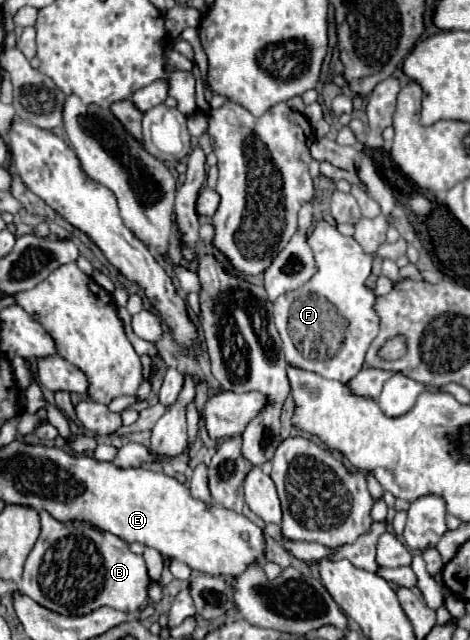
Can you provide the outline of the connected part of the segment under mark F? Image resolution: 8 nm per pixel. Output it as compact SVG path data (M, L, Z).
M325 220L315 224L309 234L309 246L317 260L317 274L307 286L287 292L273 302L275 324L291 366L347 382L361 370L365 352L379 332L379 318L373 312L375 294L365 288L373 254L365 254L353 238L339 234Z

